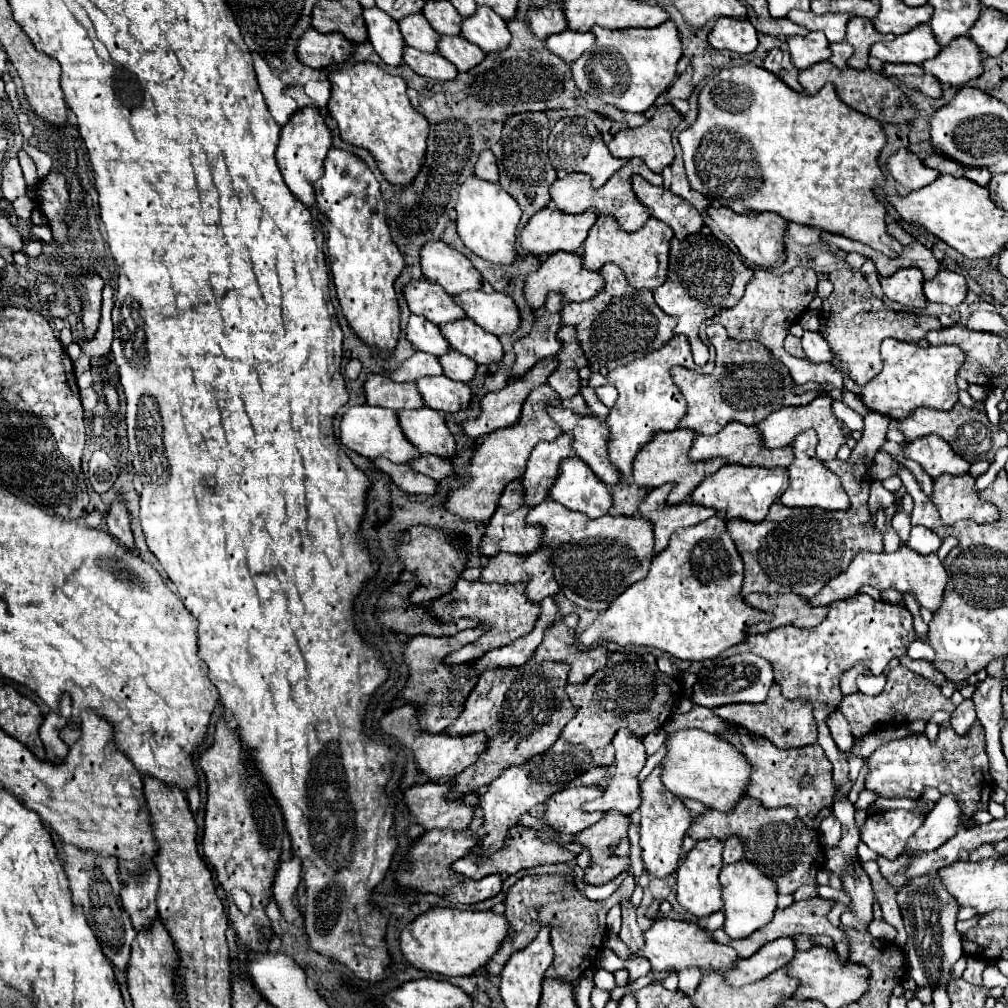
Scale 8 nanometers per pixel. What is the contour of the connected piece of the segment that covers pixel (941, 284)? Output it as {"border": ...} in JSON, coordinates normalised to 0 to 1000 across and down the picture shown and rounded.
{"border":[[[934,267],[926,277],[918,279],[916,287],[922,299],[938,301],[943,305],[949,305],[957,297],[957,291],[959,291],[957,275],[939,267]]]}

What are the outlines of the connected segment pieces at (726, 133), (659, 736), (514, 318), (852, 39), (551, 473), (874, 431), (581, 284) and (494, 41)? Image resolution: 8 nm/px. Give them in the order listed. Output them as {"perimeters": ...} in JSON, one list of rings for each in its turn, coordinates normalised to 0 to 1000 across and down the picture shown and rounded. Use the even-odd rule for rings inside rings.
{"perimeters":[[[[745,63],[731,64],[731,66],[725,66],[725,68],[717,68],[713,74],[705,76],[701,80],[701,84],[695,88],[695,92],[693,92],[693,114],[691,114],[691,120],[686,126],[682,126],[680,130],[674,132],[674,140],[676,140],[680,168],[682,168],[682,176],[684,176],[686,186],[691,188],[693,191],[697,191],[699,195],[705,193],[705,197],[709,201],[719,203],[719,205],[723,205],[729,211],[739,211],[739,209],[753,209],[753,211],[757,211],[757,209],[765,209],[765,211],[775,213],[781,219],[795,221],[795,223],[809,223],[809,225],[813,225],[816,229],[830,231],[830,233],[854,239],[854,241],[858,241],[858,243],[866,245],[868,249],[874,249],[874,251],[878,251],[882,255],[888,255],[894,249],[892,241],[878,227],[878,217],[876,217],[878,215],[878,203],[872,201],[868,197],[868,193],[866,193],[866,186],[878,182],[878,176],[876,176],[876,172],[874,172],[874,168],[870,164],[872,150],[878,144],[876,126],[868,118],[844,110],[828,94],[828,86],[824,82],[818,82],[816,88],[813,92],[809,92],[809,94],[797,94],[797,92],[785,90],[785,86],[781,86],[771,74],[765,74],[761,68],[745,64]]],[[[654,723],[654,725],[646,727],[646,729],[642,729],[642,731],[638,733],[638,739],[640,739],[642,751],[644,751],[644,749],[648,749],[650,745],[654,745],[654,741],[658,739],[658,733],[660,733],[660,725],[658,725],[658,723]]],[[[473,287],[453,291],[449,297],[465,316],[489,332],[509,330],[515,324],[515,309],[509,297],[501,291],[481,291],[479,287]]],[[[844,17],[840,23],[840,37],[838,39],[848,49],[848,53],[840,59],[840,64],[848,66],[848,68],[858,68],[864,45],[870,41],[876,41],[876,35],[872,31],[868,31],[864,19]]],[[[559,430],[551,438],[547,439],[539,438],[527,447],[527,453],[523,457],[523,467],[517,475],[521,487],[519,491],[521,501],[531,503],[543,493],[543,487],[551,477],[551,467],[555,465],[555,455],[564,453],[563,439],[566,439],[566,436],[563,436],[563,430]]],[[[864,408],[858,414],[858,428],[856,434],[850,438],[848,445],[840,457],[826,455],[816,459],[824,465],[834,477],[836,484],[844,493],[844,503],[840,507],[826,507],[826,509],[807,509],[805,515],[795,515],[795,509],[785,503],[777,503],[775,499],[767,499],[761,513],[755,519],[741,519],[737,515],[727,515],[721,519],[721,529],[729,537],[729,543],[739,561],[739,576],[735,584],[735,592],[743,588],[759,588],[759,590],[775,590],[775,588],[789,588],[797,594],[805,594],[816,580],[826,574],[828,570],[836,568],[844,555],[852,547],[876,547],[874,529],[858,527],[856,521],[862,513],[862,485],[866,479],[864,461],[866,453],[880,438],[878,430],[882,424],[882,414]]],[[[555,249],[555,251],[545,253],[543,257],[539,257],[535,267],[525,271],[521,275],[521,281],[519,281],[521,299],[523,299],[523,303],[529,309],[539,305],[543,293],[549,291],[549,289],[557,291],[561,301],[574,301],[574,299],[582,299],[582,297],[590,295],[594,289],[598,289],[598,277],[596,277],[596,273],[592,269],[582,269],[576,263],[576,255],[572,251],[559,251],[559,249]]],[[[475,5],[467,17],[461,17],[457,23],[457,35],[477,47],[481,53],[497,51],[507,41],[501,21],[487,11],[487,7]]]]}

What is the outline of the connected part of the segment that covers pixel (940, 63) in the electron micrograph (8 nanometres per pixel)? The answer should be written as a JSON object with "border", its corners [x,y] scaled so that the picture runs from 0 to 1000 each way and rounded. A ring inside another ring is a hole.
{"border":[[[957,35],[945,39],[934,53],[916,63],[918,72],[926,74],[934,84],[957,84],[975,72],[975,59],[971,47]]]}

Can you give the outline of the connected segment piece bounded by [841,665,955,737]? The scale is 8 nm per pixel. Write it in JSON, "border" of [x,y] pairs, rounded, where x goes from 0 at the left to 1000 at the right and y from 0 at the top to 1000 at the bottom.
{"border":[[[890,660],[880,668],[880,680],[872,689],[868,689],[868,691],[862,691],[858,688],[854,688],[852,691],[840,689],[834,695],[834,707],[844,717],[848,731],[860,729],[868,719],[882,719],[882,717],[884,719],[898,719],[908,713],[922,715],[928,705],[945,707],[945,703],[947,703],[947,699],[943,697],[943,693],[934,689],[932,682],[928,682],[922,674],[898,664],[896,660]]]}

